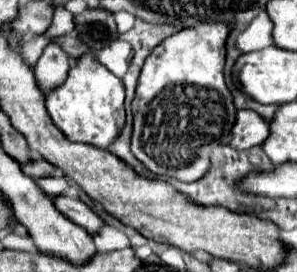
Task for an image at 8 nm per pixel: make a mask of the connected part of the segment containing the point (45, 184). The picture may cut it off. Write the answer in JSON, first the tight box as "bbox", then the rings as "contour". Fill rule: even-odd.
{"bbox":[36,177,68,197],"contour":[[[42,177],[42,179],[36,181],[36,185],[38,185],[48,197],[56,197],[56,195],[64,193],[64,189],[68,187],[68,183],[66,183],[64,177],[62,177],[62,179],[56,179],[56,177]]]}

